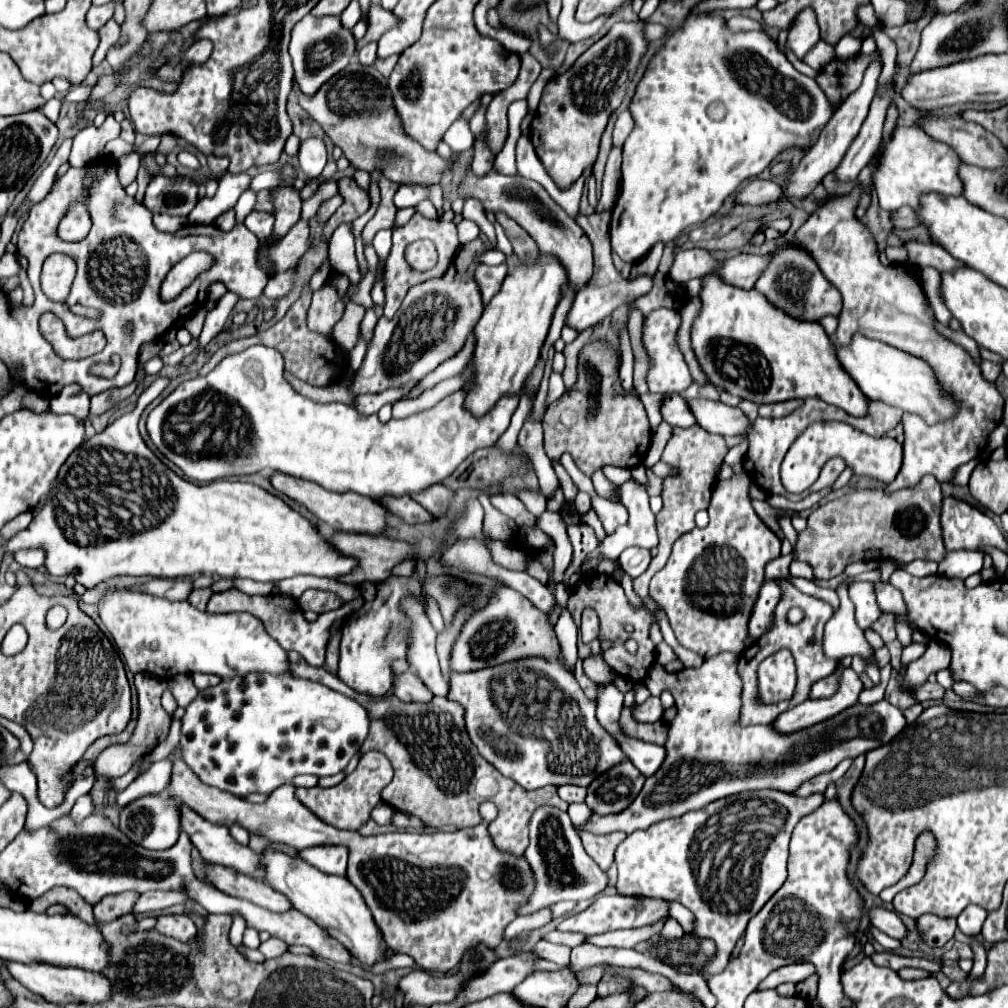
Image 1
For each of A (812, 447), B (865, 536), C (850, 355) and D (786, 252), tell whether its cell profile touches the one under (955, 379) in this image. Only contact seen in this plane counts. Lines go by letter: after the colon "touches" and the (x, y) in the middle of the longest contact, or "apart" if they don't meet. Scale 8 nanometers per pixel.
A: touches (899, 468)
B: touches (913, 485)
C: touches (923, 361)
D: touches (819, 271)

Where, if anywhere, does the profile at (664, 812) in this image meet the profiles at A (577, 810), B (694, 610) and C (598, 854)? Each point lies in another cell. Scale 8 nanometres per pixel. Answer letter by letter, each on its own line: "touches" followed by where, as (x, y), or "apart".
A: touches (585, 822)
B: touches (721, 652)
C: touches (604, 833)

